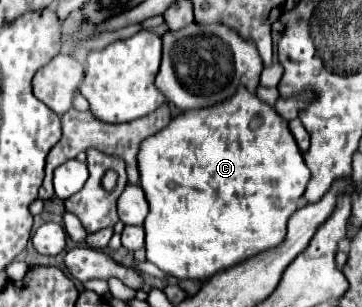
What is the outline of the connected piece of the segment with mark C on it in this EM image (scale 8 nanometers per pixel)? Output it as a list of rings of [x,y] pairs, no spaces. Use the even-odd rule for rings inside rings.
[[[239,86],[239,90],[219,102],[217,106],[209,106],[209,108],[203,108],[203,110],[187,110],[187,112],[181,112],[179,116],[175,116],[169,126],[165,126],[159,134],[153,134],[151,138],[143,140],[141,146],[139,146],[139,154],[137,154],[137,164],[141,164],[141,188],[145,190],[145,196],[147,196],[147,202],[149,202],[149,214],[145,218],[145,244],[147,244],[147,260],[157,264],[161,270],[169,272],[171,276],[183,280],[183,278],[197,278],[197,280],[207,280],[211,278],[213,274],[225,270],[225,268],[231,268],[263,250],[269,250],[269,248],[275,248],[277,244],[281,244],[281,240],[285,238],[287,234],[287,220],[289,216],[297,210],[297,200],[303,196],[305,192],[305,186],[309,182],[309,170],[303,162],[303,156],[301,156],[301,150],[289,130],[289,124],[287,120],[283,120],[273,106],[269,106],[267,102],[259,102],[259,98],[255,94],[251,94],[245,86]]]

